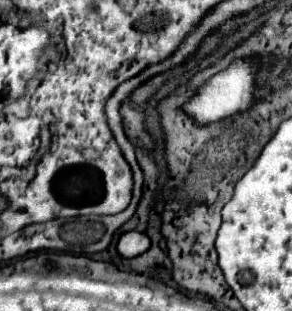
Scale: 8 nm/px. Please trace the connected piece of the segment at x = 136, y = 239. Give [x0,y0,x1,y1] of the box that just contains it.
[118,232,150,258]

